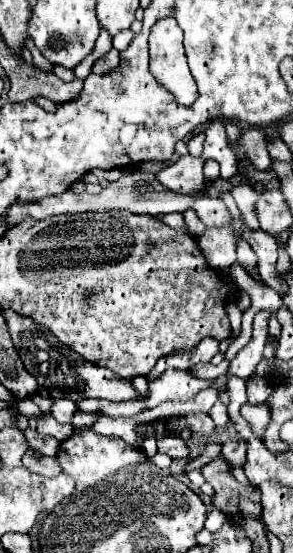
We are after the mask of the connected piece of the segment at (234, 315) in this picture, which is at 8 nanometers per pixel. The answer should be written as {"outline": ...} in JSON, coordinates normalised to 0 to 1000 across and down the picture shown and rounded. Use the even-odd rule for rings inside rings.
{"outline":[[[778,539],[778,546],[771,546],[771,568],[778,568],[778,579],[785,579],[799,608],[812,608],[812,600],[819,600],[819,579],[826,579],[826,561],[805,557],[805,553],[785,553],[785,542],[792,539]]]}

